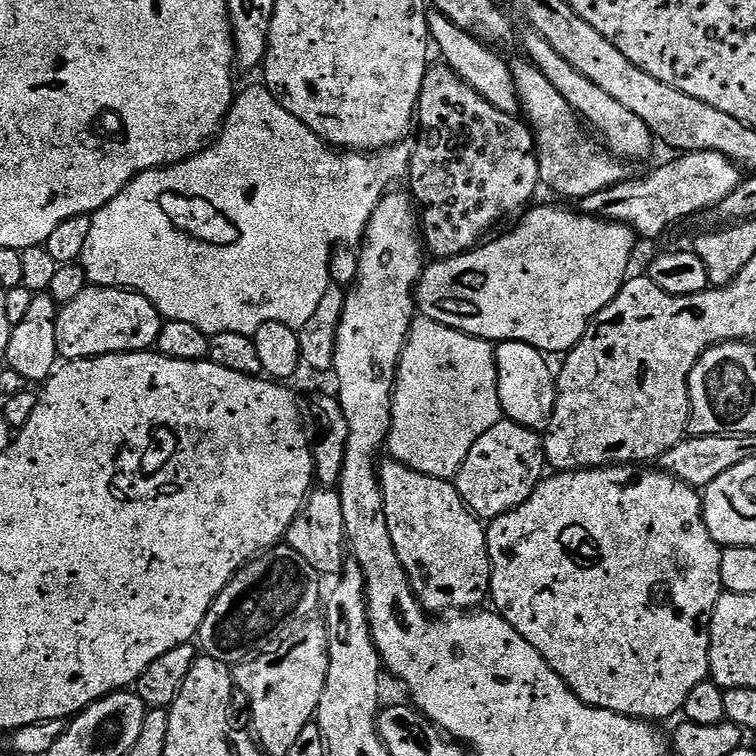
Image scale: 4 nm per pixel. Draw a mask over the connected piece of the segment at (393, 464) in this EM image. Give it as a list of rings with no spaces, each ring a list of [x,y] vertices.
[[[391,458],[385,459],[383,463],[379,465],[378,475],[380,477],[382,498],[384,499],[384,509],[386,510],[386,526],[390,530],[390,538],[394,542],[394,550],[398,554],[398,562],[406,570],[410,586],[414,590],[417,600],[419,600],[420,604],[424,607],[425,612],[429,614],[448,614],[453,610],[472,610],[477,606],[483,605],[480,603],[482,603],[483,600],[487,601],[489,599],[490,589],[492,587],[492,563],[488,557],[488,534],[480,517],[474,515],[473,512],[464,505],[464,500],[458,494],[455,483],[453,483],[452,480],[439,480],[433,476],[427,476]]]

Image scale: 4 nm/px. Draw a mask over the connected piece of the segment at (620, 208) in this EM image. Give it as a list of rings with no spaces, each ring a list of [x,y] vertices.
[[[698,150],[697,152],[686,152],[675,157],[669,164],[660,164],[649,176],[641,180],[626,178],[620,184],[612,188],[602,190],[598,194],[590,194],[586,199],[579,201],[578,208],[585,216],[600,217],[604,220],[613,220],[614,223],[628,224],[637,237],[648,240],[656,240],[671,224],[692,216],[695,212],[704,212],[707,208],[719,206],[741,182],[742,169],[739,164],[730,158],[718,154],[714,150]]]

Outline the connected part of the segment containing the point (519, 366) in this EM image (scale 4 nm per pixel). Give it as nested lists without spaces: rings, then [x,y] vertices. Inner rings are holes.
[[[506,341],[497,343],[496,377],[500,411],[518,426],[526,426],[532,432],[543,433],[554,414],[556,378],[554,368],[548,365],[549,357],[526,342]]]

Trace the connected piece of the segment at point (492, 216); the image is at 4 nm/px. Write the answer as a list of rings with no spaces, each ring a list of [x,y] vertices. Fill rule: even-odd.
[[[443,62],[433,63],[424,75],[416,116],[420,137],[414,140],[407,179],[412,180],[410,192],[422,213],[422,239],[433,257],[462,255],[476,248],[503,216],[533,203],[532,195],[541,187],[536,141],[523,119],[490,106]]]

